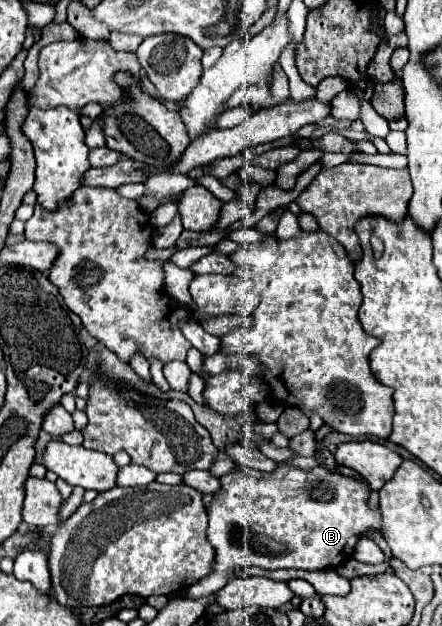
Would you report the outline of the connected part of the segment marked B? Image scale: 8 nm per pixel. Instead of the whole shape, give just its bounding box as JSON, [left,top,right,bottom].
[190,466,382,598]

